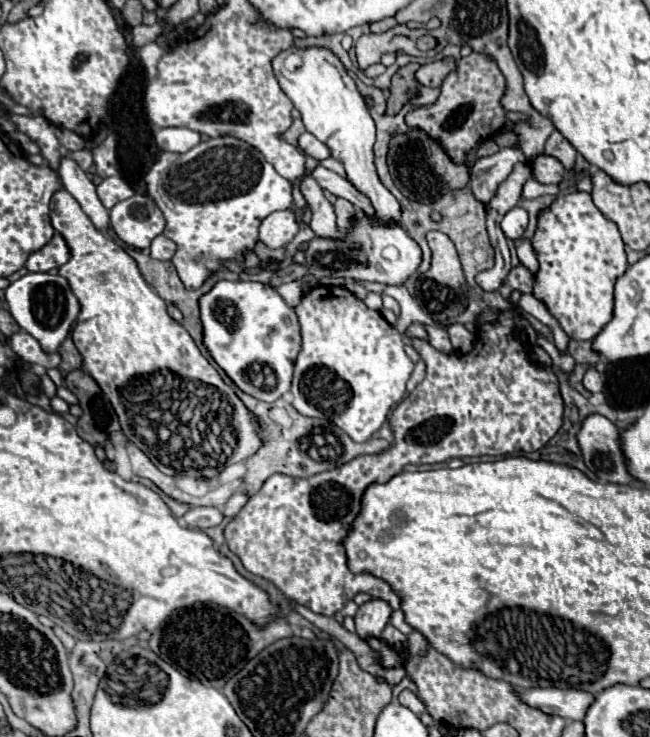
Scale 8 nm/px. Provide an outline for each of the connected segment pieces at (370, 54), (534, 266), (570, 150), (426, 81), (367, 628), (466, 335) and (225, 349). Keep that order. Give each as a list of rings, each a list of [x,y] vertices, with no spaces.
[[[366,34],[356,42],[356,58],[358,66],[364,70],[370,64],[378,64],[380,56],[386,52],[398,52],[390,50],[390,40],[392,38],[382,38],[382,34]]]
[[[532,238],[522,240],[522,244],[520,244],[516,250],[518,250],[520,262],[522,262],[532,274],[536,274],[536,272],[538,272],[538,256],[536,256],[536,250],[534,250],[534,246],[532,246]]]
[[[554,130],[550,134],[550,138],[546,140],[546,154],[548,156],[554,156],[556,160],[560,160],[560,164],[564,166],[566,172],[572,172],[574,170],[576,150],[574,150],[574,146],[558,130]]]
[[[442,58],[430,64],[420,66],[420,70],[416,72],[416,80],[422,86],[430,86],[430,88],[440,88],[442,80],[454,70],[454,60],[452,58]]]
[[[372,598],[366,604],[360,606],[358,614],[354,616],[356,620],[356,632],[362,638],[368,638],[370,634],[380,636],[382,630],[390,624],[390,616],[392,616],[392,608],[388,602]]]
[[[452,324],[448,328],[448,336],[455,351],[468,353],[475,343],[475,335],[470,334],[462,324]]]
[[[222,280],[200,298],[200,316],[206,348],[240,390],[264,402],[290,390],[292,366],[300,354],[300,326],[296,312],[272,286]]]

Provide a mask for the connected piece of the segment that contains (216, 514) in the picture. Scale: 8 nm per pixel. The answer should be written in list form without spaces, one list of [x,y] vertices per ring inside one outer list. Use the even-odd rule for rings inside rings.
[[[190,508],[186,514],[184,514],[184,524],[190,526],[190,528],[198,528],[198,530],[208,530],[208,528],[214,528],[218,526],[224,516],[218,508]]]

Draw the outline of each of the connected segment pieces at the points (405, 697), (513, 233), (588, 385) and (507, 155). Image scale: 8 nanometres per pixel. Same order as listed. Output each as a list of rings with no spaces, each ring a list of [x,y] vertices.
[[[402,690],[402,694],[398,696],[398,700],[400,700],[400,704],[402,706],[406,706],[406,708],[410,708],[414,714],[422,714],[422,712],[426,712],[426,706],[422,704],[422,700],[414,694],[414,692],[410,692],[410,690]]]
[[[514,206],[502,220],[502,232],[510,240],[520,240],[528,226],[528,212],[520,206]]]
[[[592,368],[592,370],[590,370],[590,372],[586,372],[586,376],[584,376],[584,388],[586,388],[588,392],[596,394],[596,392],[604,390],[605,378],[603,381],[603,375],[599,372],[596,372],[596,370]]]
[[[502,148],[494,156],[478,158],[472,166],[470,180],[470,190],[474,198],[486,206],[494,198],[498,186],[510,176],[516,164],[518,164],[518,148]]]

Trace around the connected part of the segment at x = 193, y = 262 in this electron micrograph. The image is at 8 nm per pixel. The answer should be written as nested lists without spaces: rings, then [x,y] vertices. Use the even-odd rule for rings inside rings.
[[[232,136],[208,138],[184,154],[162,150],[156,162],[144,174],[148,194],[154,198],[158,208],[166,218],[164,236],[174,240],[178,250],[172,264],[178,270],[180,280],[188,290],[198,290],[210,276],[224,268],[224,262],[244,262],[246,254],[254,250],[258,242],[260,222],[278,210],[288,210],[292,206],[292,182],[282,178],[274,166],[254,150],[248,142]],[[208,262],[216,262],[216,268],[208,268]]]

